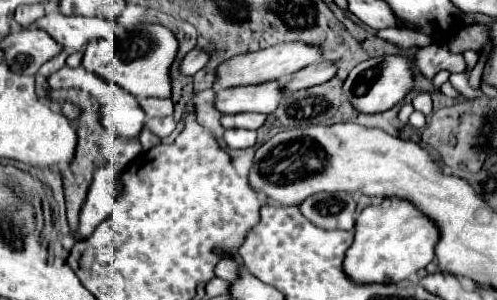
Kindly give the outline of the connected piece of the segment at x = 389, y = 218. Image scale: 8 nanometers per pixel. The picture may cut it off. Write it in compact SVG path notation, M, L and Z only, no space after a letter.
M387 198L381 204L367 206L355 224L355 242L345 256L345 272L353 282L399 282L417 274L435 258L435 246L439 242L437 224L411 206L403 198Z

